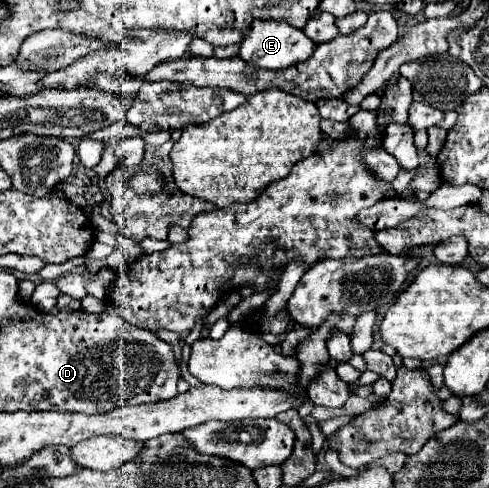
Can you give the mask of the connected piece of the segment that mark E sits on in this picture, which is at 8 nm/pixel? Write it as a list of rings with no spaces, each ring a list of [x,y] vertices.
[[[253,19],[247,35],[241,41],[239,57],[247,65],[257,67],[257,69],[285,69],[285,67],[291,67],[291,65],[311,57],[313,49],[315,49],[315,43],[309,37],[305,37],[305,33],[301,29],[287,25],[287,21]]]

